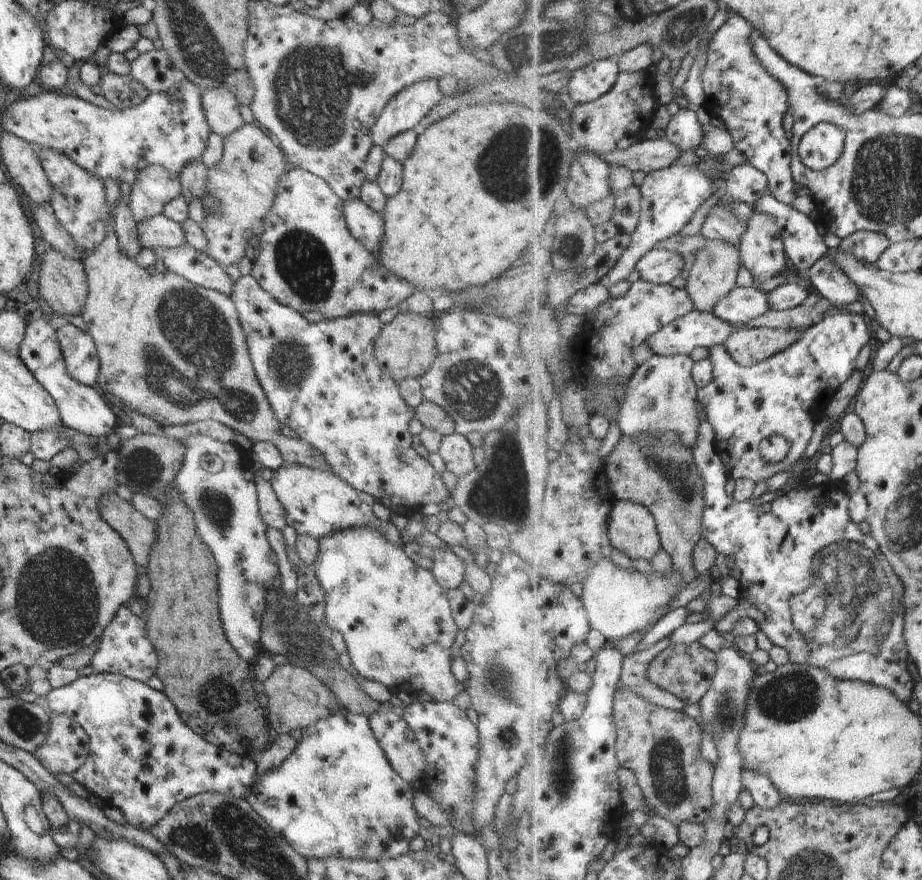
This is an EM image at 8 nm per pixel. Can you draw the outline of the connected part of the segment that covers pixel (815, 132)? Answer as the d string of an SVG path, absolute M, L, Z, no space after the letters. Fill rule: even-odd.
M830 122L816 125L804 135L800 152L804 164L812 170L832 168L846 150L846 130Z

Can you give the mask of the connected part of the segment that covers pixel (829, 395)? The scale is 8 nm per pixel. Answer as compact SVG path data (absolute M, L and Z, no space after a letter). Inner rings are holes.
M850 311L827 313L823 319L814 323L814 326L806 331L804 338L796 346L752 367L740 364L730 354L725 344L718 344L709 349L709 359L714 363L716 378L706 388L699 389L699 402L704 404L708 420L716 428L718 450L727 463L728 477L736 481L748 478L756 483L764 482L764 480L771 480L781 472L792 470L804 458L814 438L816 427L828 416L828 408L836 392L840 390L840 386L848 382L848 378L858 366L858 358L862 350L872 342L870 324L864 317L865 315L861 313ZM772 436L786 436L792 444L792 450L788 456L783 461L774 464L766 462L760 450L762 442Z

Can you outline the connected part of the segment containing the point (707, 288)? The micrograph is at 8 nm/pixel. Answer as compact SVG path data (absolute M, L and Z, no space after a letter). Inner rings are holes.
M708 240L704 250L698 250L696 264L691 269L686 288L696 304L696 311L713 312L716 305L738 286L738 270L743 263L740 247L724 240Z

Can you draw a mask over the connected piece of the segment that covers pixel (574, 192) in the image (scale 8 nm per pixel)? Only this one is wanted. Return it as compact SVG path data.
M582 149L572 166L566 201L586 209L610 194L613 194L612 165L605 158Z

